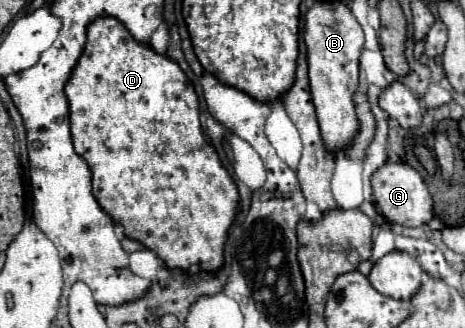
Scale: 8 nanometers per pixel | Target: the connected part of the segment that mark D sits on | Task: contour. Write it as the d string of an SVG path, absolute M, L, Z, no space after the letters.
M99 17L87 29L85 51L83 51L77 67L73 69L67 85L65 85L65 95L69 99L69 119L71 119L71 135L73 135L75 151L87 161L87 165L93 173L93 195L95 195L99 207L111 217L111 221L123 227L123 235L143 243L165 265L169 265L169 269L189 271L193 265L197 265L199 271L205 271L205 273L213 273L213 269L221 269L221 265L225 263L223 261L223 249L225 249L227 231L233 225L235 213L239 209L239 191L237 191L237 185L233 183L231 175L227 173L227 169L219 161L215 147L205 141L201 121L199 121L199 101L197 101L197 95L195 95L191 81L181 71L181 67L173 59L169 59L167 55L159 55L153 49L149 49L149 45L135 41L131 37L131 33L125 29L125 25L121 21L117 21L115 17Z

